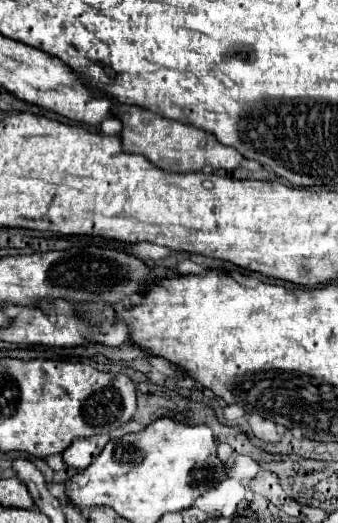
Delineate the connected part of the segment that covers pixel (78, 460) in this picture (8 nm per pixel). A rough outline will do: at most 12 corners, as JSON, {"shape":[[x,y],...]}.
{"shape":[[109,435],[77,439],[63,453],[69,467],[85,469],[103,451]]}

